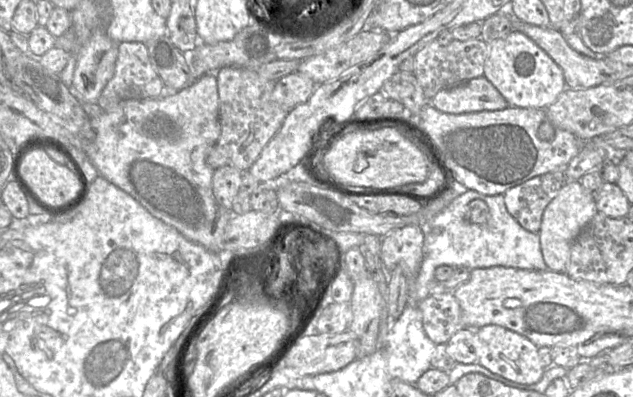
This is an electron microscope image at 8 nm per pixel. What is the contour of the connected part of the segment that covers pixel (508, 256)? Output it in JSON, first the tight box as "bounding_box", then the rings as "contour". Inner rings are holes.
{"bounding_box":[409,190,547,303],"contour":[[[474,190],[457,196],[443,211],[420,226],[424,235],[423,261],[417,276],[409,281],[409,301],[420,303],[429,296],[429,285],[435,279],[437,267],[489,268],[511,267],[531,271],[547,271],[543,259],[539,234],[525,230],[507,211],[504,195],[483,195]],[[475,200],[484,201],[488,208],[488,220],[484,224],[472,224],[466,220],[467,205]]]}

